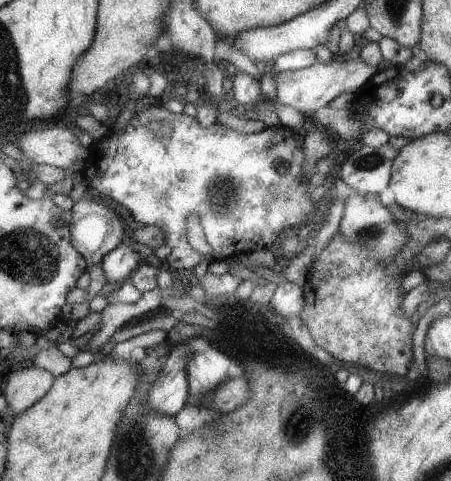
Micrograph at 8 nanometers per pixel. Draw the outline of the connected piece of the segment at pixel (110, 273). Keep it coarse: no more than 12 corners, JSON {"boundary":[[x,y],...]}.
{"boundary":[[119,245],[103,259],[108,282],[129,279],[144,255]]}

